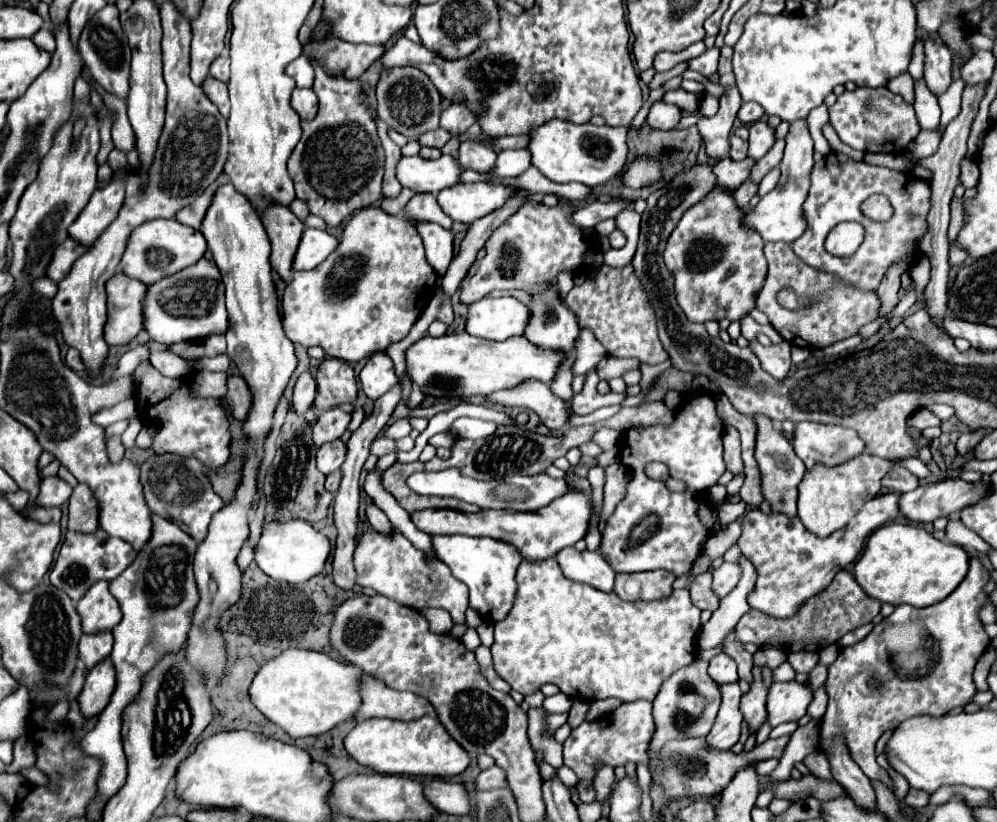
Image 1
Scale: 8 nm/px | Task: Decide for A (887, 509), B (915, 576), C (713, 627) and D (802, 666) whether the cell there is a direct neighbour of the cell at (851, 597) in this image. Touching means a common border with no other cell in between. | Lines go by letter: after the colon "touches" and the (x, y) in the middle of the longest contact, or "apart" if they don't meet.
A: touches (803, 603)
B: touches (864, 590)
C: touches (740, 618)
D: touches (803, 651)

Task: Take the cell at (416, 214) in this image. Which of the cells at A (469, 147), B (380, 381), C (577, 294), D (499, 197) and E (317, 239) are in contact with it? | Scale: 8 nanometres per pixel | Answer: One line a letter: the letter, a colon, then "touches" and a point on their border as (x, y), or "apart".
A: apart
B: apart
C: apart
D: touches (443, 210)
E: apart

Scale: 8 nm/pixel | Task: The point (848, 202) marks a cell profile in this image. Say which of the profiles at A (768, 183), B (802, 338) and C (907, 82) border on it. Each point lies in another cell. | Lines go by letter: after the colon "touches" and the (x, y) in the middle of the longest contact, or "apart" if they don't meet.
A: apart
B: touches (828, 272)
C: apart

